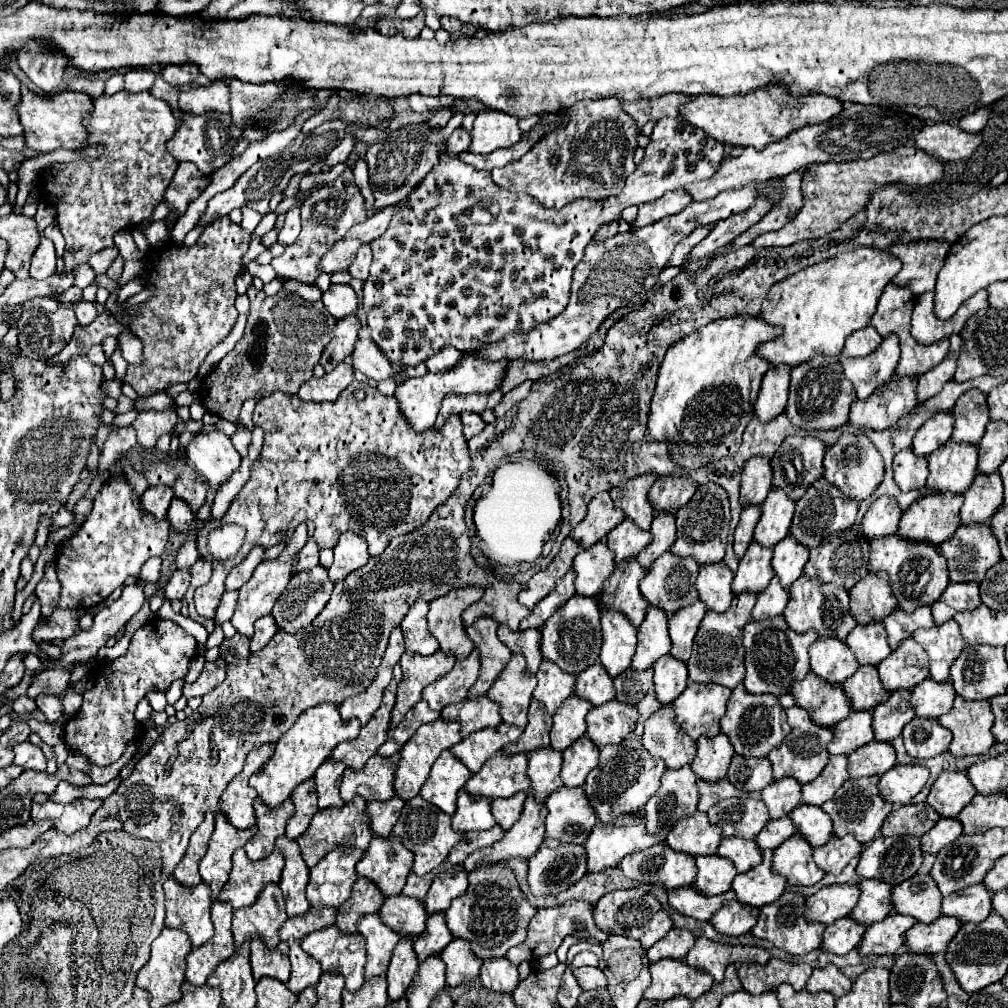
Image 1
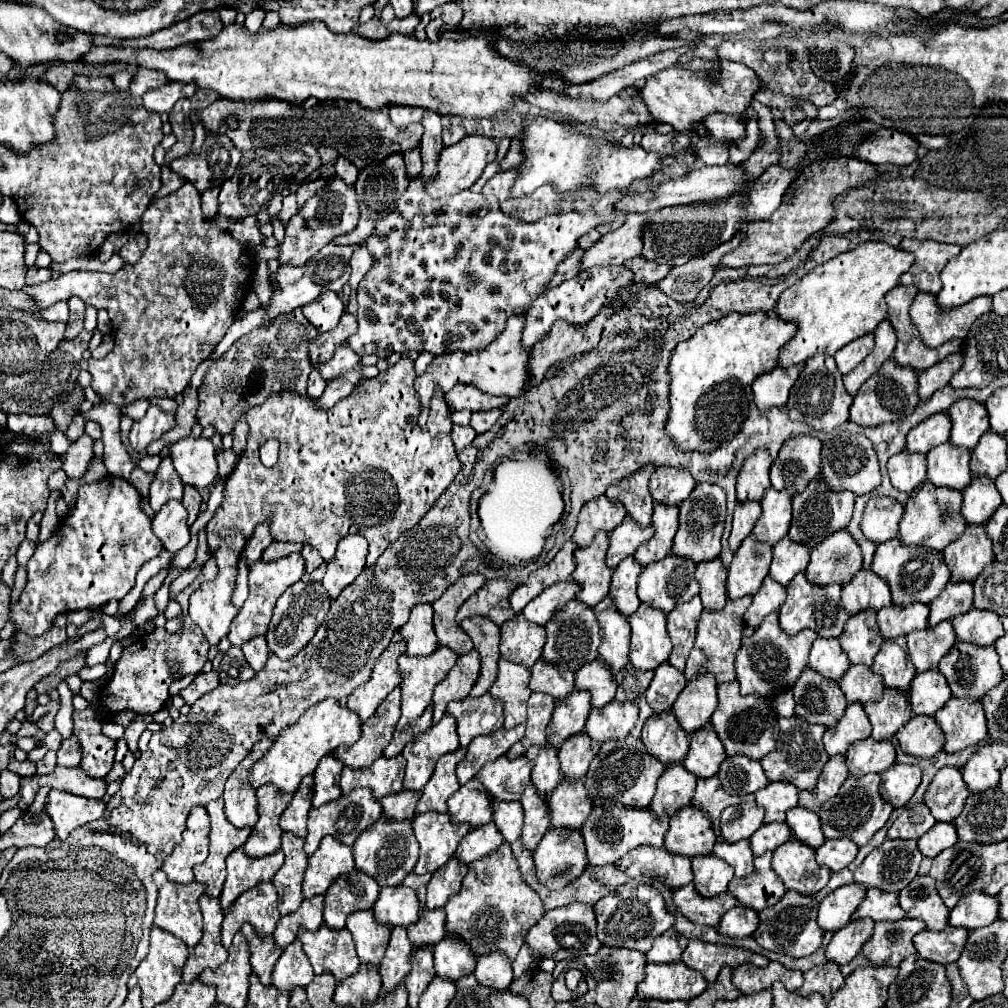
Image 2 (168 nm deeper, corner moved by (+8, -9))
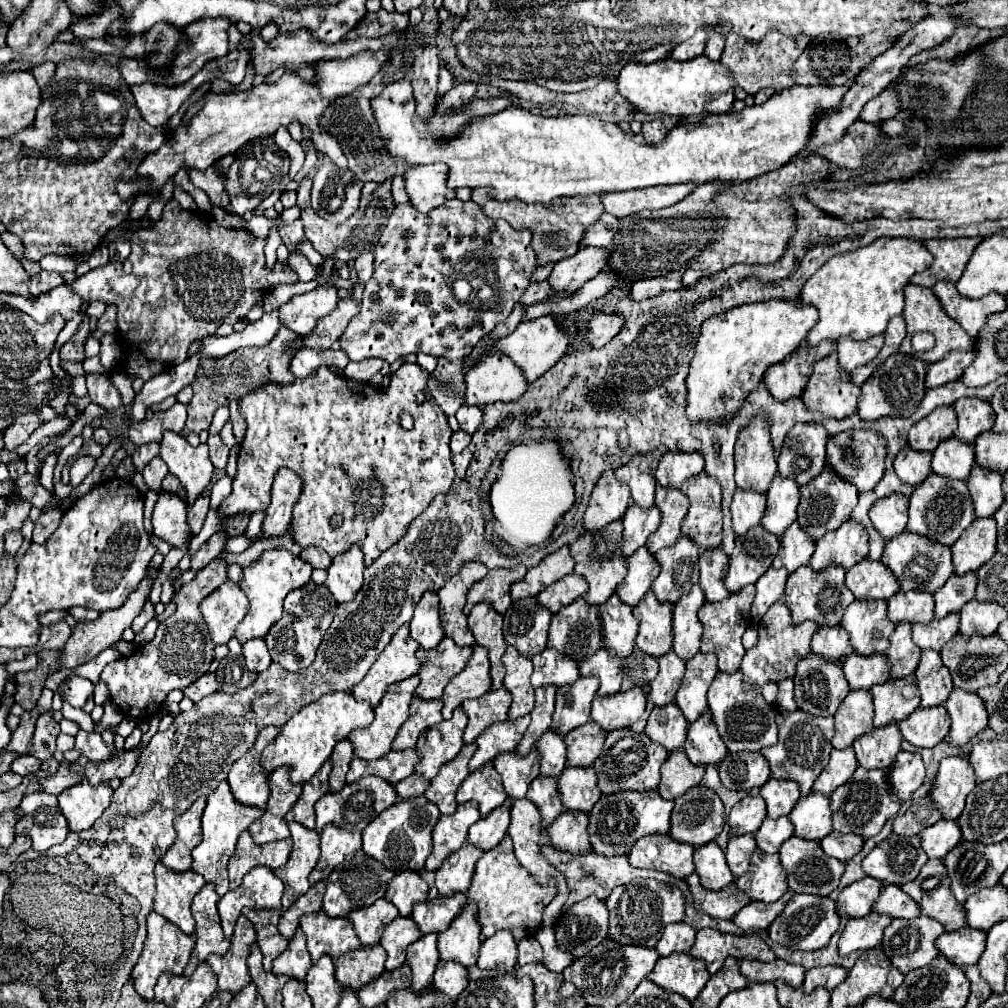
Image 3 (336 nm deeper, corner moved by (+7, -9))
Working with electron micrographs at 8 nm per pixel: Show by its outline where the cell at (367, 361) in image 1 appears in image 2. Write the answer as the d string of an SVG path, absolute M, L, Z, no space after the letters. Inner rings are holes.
M341 345L327 363L317 363L317 365L313 365L313 369L319 371L319 375L325 381L331 381L331 379L339 377L341 373L351 371L359 361L361 361L361 357L357 357L357 353L353 353L349 349L349 345Z

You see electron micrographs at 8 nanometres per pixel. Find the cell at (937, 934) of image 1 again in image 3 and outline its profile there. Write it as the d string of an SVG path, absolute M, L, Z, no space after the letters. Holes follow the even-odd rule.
M962 927L952 933L942 933L934 945L940 955L950 959L954 965L974 965L986 945L986 933Z

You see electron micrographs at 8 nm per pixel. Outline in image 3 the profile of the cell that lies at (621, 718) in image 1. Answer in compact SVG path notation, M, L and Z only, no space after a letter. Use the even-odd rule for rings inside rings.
M630 689L610 697L596 697L592 701L592 719L604 731L630 727L644 713L644 703L644 689Z

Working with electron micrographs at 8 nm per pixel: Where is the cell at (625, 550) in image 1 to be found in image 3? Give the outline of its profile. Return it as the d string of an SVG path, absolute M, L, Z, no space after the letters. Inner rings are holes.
M632 505L624 513L622 523L624 523L622 555L630 557L638 547L646 545L646 541L652 533L656 533L656 529L660 525L660 511L658 511L658 507L644 511L638 505Z

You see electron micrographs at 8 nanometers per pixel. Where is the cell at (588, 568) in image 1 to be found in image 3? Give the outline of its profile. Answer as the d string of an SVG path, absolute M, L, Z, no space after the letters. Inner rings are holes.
M614 521L612 525L606 525L604 529L596 531L596 533L584 531L570 545L570 553L576 561L574 573L582 575L590 585L590 589L584 593L584 601L590 605L606 603L610 599L610 595L616 591L618 583L626 577L626 559L622 559L622 523Z

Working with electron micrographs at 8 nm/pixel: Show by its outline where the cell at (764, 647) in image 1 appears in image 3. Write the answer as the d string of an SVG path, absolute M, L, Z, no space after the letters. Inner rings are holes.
M776 601L768 609L768 613L760 619L756 647L746 651L746 655L744 655L744 659L740 663L740 671L744 673L746 681L762 687L766 683L778 683L778 681L794 677L796 663L802 657L808 657L812 653L810 651L810 639L816 633L816 629L818 629L818 625L814 621L804 621L800 625L792 625L790 611L788 611L786 603L784 601Z

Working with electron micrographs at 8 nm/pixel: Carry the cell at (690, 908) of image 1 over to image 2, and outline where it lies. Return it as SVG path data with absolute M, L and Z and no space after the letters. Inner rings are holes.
M693 883L683 885L675 891L675 905L677 909L697 925L719 925L721 917L739 905L733 893L721 893L717 897L701 897Z

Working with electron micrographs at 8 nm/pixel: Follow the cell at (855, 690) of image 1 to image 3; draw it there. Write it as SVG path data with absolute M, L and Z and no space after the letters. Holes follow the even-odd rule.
M850 653L842 663L844 675L852 691L870 689L874 685L890 679L890 663L882 653L874 653L874 657L862 657L858 653Z

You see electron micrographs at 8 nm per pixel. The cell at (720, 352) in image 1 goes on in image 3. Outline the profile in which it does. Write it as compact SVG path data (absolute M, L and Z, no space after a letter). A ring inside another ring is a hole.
M770 299L764 303L740 305L702 323L696 353L686 377L686 415L692 423L726 423L740 411L746 397L762 381L764 371L786 359L816 325L818 311L800 301Z

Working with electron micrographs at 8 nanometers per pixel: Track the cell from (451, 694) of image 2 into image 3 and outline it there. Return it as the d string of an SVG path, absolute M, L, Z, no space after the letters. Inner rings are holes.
M474 645L472 657L466 663L466 669L458 673L458 677L452 677L444 689L444 695L442 695L442 701L444 701L442 717L444 719L450 719L452 711L460 707L462 701L478 699L490 691L492 681L490 681L488 671L490 671L490 663L488 663L486 649L480 645Z

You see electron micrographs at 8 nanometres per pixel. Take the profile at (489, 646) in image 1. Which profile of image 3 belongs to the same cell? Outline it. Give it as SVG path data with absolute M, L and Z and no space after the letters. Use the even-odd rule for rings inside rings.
M486 601L472 607L468 615L468 627L476 637L476 643L488 649L490 659L490 677L492 689L500 689L504 681L504 665L502 655L506 651L506 643L502 639L502 615L496 613Z

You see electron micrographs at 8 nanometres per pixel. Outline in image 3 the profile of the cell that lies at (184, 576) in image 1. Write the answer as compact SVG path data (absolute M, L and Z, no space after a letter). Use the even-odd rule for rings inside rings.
M218 531L218 533L214 533L200 549L198 549L198 553L192 557L192 565L190 565L190 569L194 571L194 573L198 573L200 569L204 569L214 557L218 557L222 551L224 551L224 543L226 543L226 535L224 535L224 531Z

